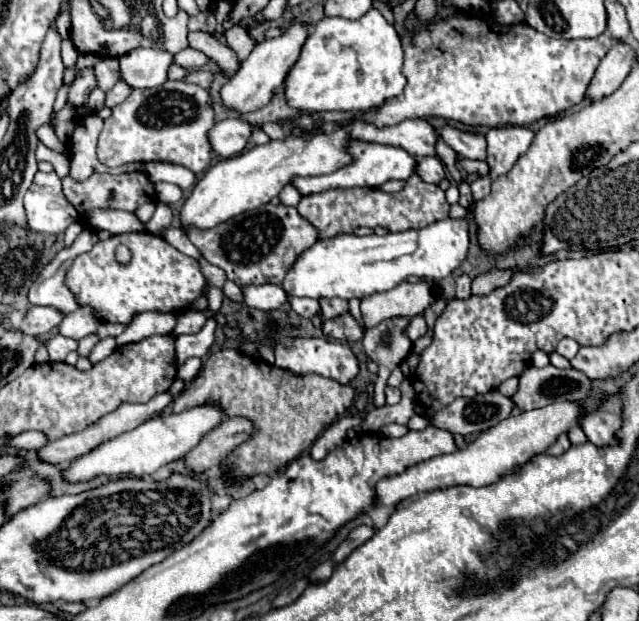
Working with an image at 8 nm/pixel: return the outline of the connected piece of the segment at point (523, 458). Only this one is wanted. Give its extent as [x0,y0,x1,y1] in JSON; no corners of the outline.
[375,403,581,505]

